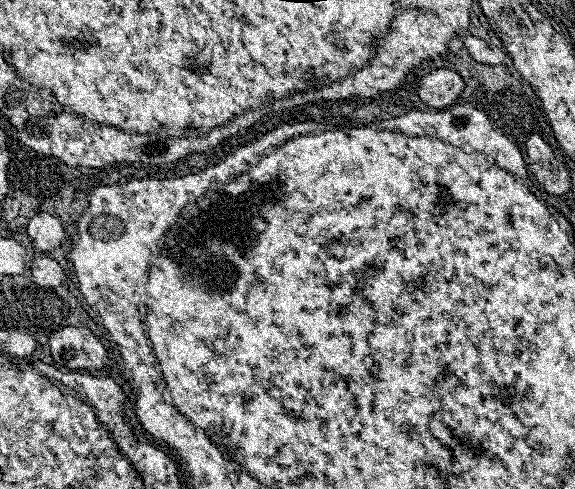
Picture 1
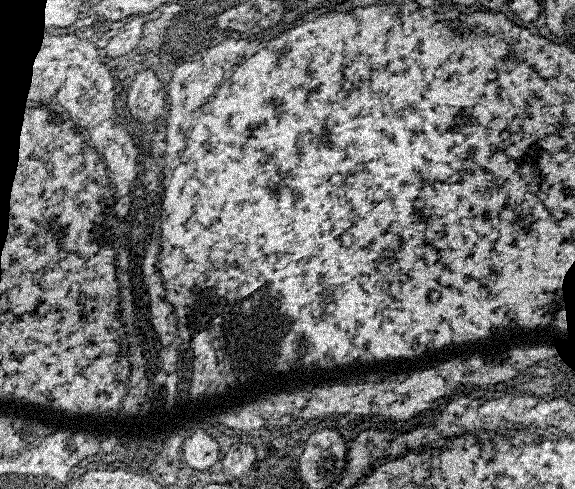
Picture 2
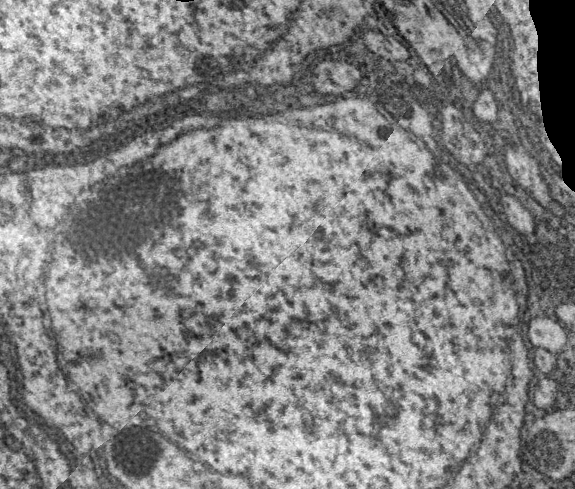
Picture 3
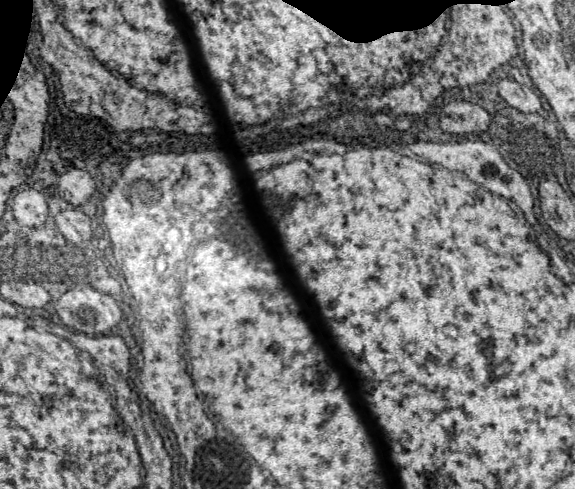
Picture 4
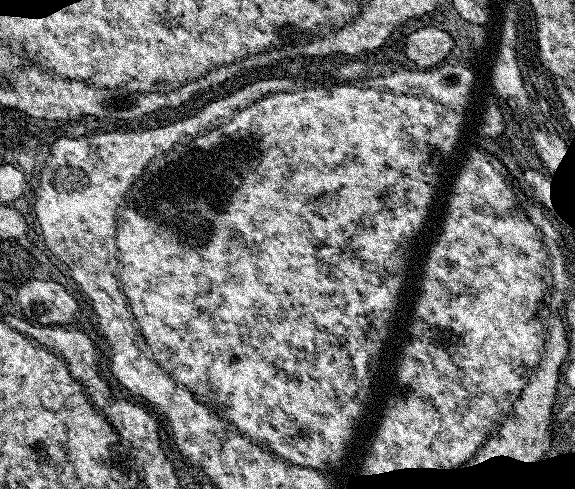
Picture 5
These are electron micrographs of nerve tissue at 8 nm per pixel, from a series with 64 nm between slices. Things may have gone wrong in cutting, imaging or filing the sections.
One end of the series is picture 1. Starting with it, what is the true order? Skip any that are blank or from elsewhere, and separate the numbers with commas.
1, 5, 2, 3, 4

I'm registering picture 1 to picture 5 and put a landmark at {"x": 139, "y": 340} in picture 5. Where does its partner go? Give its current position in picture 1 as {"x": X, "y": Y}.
{"x": 161, "y": 383}

